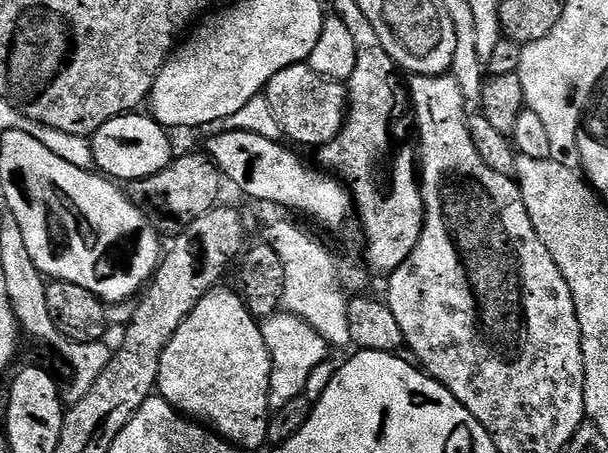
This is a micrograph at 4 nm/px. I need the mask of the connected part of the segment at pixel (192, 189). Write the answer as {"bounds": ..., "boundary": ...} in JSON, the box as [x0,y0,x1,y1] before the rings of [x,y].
{"bounds":[125,152,219,230],"boundary":[[[187,152],[184,156],[176,155],[170,164],[149,178],[130,181],[125,191],[137,207],[143,209],[144,216],[156,225],[164,224],[167,228],[182,230],[201,218],[208,210],[216,207],[219,200],[219,167],[211,157],[199,152]]]}

